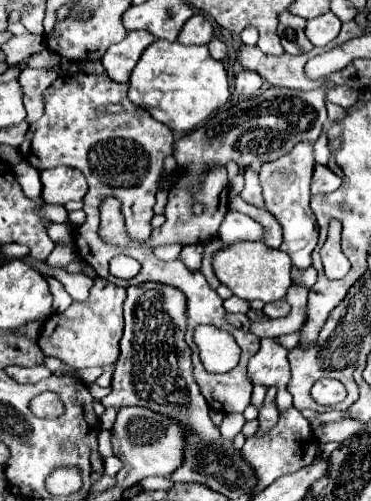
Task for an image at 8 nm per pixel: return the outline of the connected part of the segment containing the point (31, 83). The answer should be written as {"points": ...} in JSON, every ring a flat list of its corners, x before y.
{"points":[[25,67,19,75,19,83,25,91,25,109,27,121,37,121,43,115,43,91,59,77,59,67,51,69,31,69]]}

